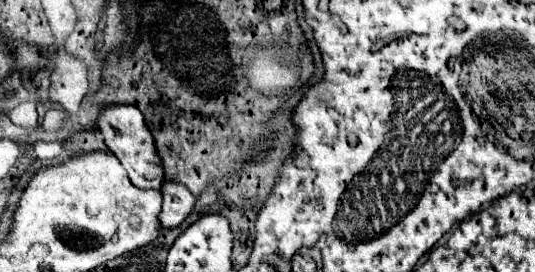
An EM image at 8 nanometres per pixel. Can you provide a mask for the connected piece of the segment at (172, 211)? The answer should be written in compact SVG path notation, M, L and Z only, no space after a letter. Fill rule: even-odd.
M164 181L164 185L160 187L162 191L162 211L160 211L160 225L166 229L178 227L192 211L196 197L180 183L170 183Z

